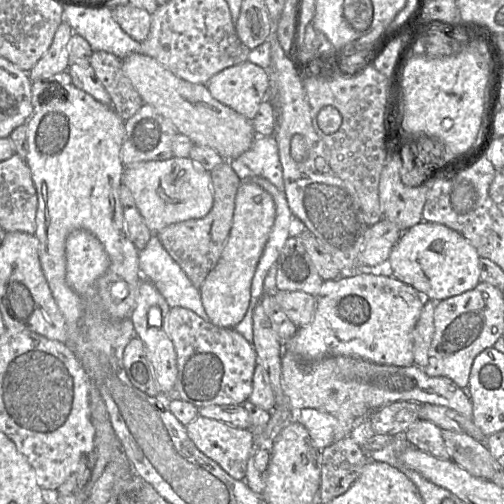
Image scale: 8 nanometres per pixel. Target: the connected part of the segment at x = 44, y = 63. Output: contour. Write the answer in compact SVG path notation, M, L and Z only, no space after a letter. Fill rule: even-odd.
M65 21L58 26L50 47L29 71L31 81L67 71L69 67L68 43L73 33L72 28Z

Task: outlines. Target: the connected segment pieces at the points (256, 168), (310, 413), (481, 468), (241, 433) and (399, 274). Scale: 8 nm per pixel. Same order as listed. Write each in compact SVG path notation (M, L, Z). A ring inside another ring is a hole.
M256 135L251 147L238 159L253 172L254 176L267 179L285 194L278 145L273 135Z
M306 407L298 412L296 418L306 427L317 448L324 449L334 442L334 431L338 426L334 415Z
M442 430L442 436L450 459L471 475L491 480L503 469L502 460L495 459L484 442L451 430Z
M199 415L186 426L196 447L214 460L232 478L243 480L247 461L253 452L254 432Z
M421 221L404 231L392 248L392 276L412 286L425 299L437 302L474 289L481 282L479 255L460 233L449 227Z

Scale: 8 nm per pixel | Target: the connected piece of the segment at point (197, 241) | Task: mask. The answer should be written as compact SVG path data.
M224 160L211 172L213 207L200 219L171 224L156 235L170 256L179 264L192 284L200 289L210 271L218 262L233 223L235 198L242 180L234 172L230 161Z

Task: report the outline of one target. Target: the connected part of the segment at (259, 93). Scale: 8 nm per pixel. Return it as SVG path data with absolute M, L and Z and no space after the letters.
M246 60L215 74L208 80L206 86L213 98L253 121L261 102L268 97L270 73L269 70Z

